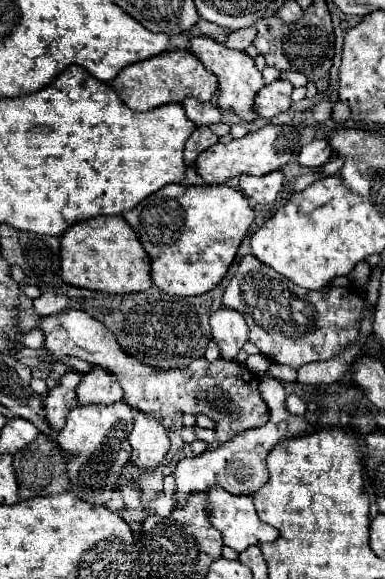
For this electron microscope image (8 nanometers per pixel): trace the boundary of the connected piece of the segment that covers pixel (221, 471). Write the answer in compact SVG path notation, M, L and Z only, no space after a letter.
M261 375L259 377L259 391L261 397L265 401L269 401L269 421L263 427L255 427L255 429L247 429L245 433L237 433L233 437L233 441L229 439L227 443L221 443L213 449L207 449L205 453L197 455L197 457L189 457L179 461L177 469L175 469L175 481L177 481L177 491L173 493L173 497L179 503L185 503L185 497L189 497L189 493L193 491L207 491L211 485L223 487L225 491L233 493L233 495L253 495L255 491L259 491L265 483L267 483L267 465L265 459L269 455L269 451L279 445L285 439L293 439L293 437L303 437L307 433L313 433L313 425L309 425L305 421L305 417L297 417L291 415L287 411L287 395L283 385L269 377L269 375Z

